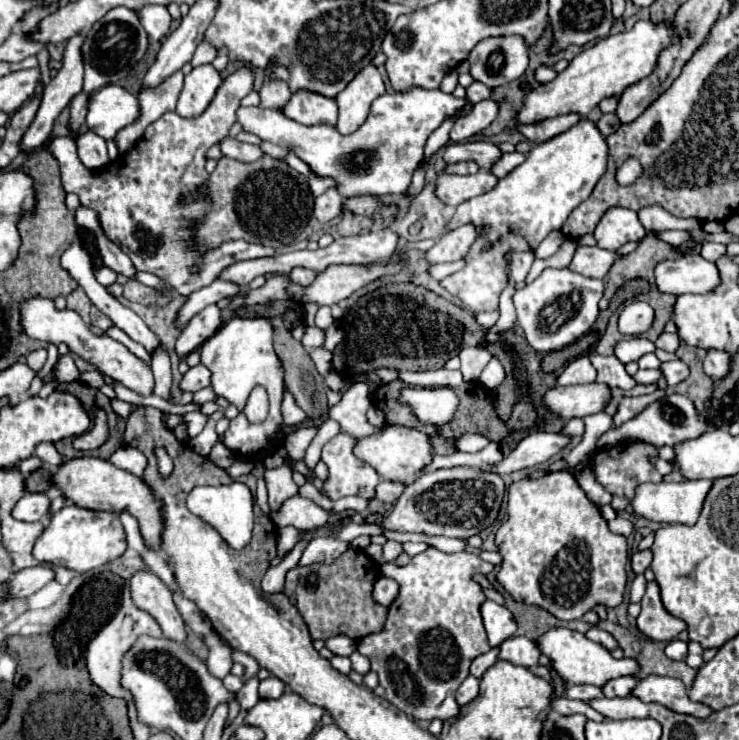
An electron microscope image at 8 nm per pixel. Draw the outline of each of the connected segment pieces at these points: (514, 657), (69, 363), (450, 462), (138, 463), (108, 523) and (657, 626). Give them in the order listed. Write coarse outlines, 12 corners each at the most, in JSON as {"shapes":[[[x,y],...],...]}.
{"shapes":[[[509,637],[499,659],[535,667],[541,655],[529,637]],[[71,355],[59,357],[57,381],[79,381]],[[491,441],[477,453],[457,451],[435,457],[429,471],[471,465],[477,469],[497,465],[499,443]],[[127,447],[111,455],[109,461],[141,477],[147,467],[139,449]],[[71,503],[33,547],[41,563],[87,573],[127,549],[117,513]],[[657,581],[647,583],[637,627],[653,641],[685,629],[665,611]]]}

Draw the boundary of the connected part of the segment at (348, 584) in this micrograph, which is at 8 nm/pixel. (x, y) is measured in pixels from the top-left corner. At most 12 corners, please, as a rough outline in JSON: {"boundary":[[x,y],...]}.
{"boundary":[[347,549],[295,567],[285,595],[313,639],[385,627],[379,563]]}

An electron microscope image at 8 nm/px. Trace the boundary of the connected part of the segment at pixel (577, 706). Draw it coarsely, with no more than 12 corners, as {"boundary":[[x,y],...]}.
{"boundary":[[553,697],[551,707],[561,715],[585,715],[591,721],[603,721],[605,715],[583,701]]}

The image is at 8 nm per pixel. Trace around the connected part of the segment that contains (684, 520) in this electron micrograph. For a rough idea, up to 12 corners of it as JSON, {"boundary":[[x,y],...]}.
{"boundary":[[711,479],[645,483],[633,511],[657,523],[695,525]]}

